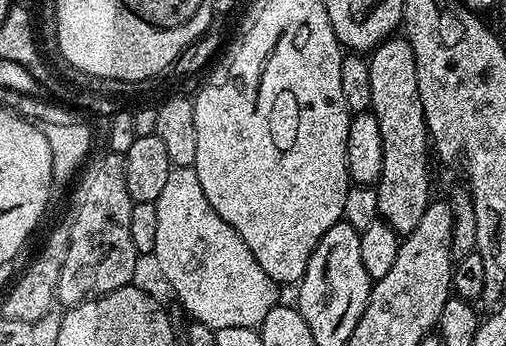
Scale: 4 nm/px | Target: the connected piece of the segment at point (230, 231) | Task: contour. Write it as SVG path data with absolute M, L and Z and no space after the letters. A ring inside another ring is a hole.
M178 166L167 176L167 184L157 197L157 222L155 248L153 254L159 258L164 275L170 282L175 298L190 315L192 321L207 324L207 328L219 330L223 328L259 328L263 320L267 320L267 312L278 305L278 283L274 282L263 268L259 268L259 260L251 256L251 248L243 244L239 232L211 208L207 196L203 194L203 184L199 184L199 176L193 166Z

